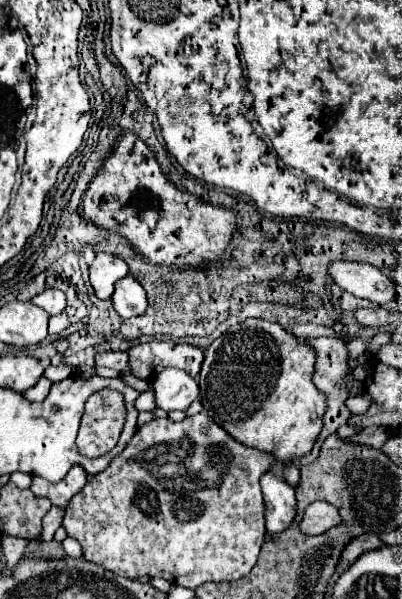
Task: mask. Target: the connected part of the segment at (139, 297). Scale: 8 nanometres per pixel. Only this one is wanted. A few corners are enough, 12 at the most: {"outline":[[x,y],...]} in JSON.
{"outline":[[132,276],[116,284],[114,310],[124,320],[148,308],[146,290]]}

